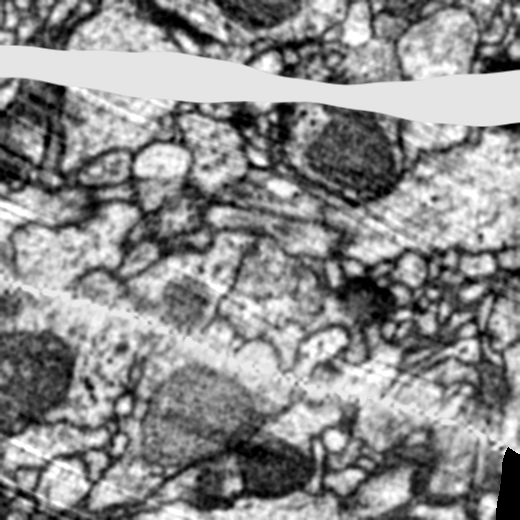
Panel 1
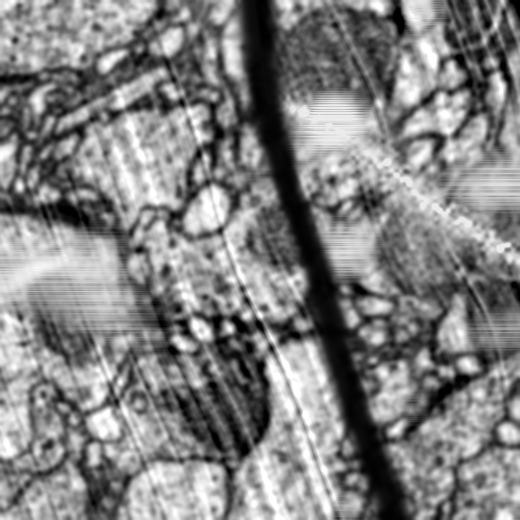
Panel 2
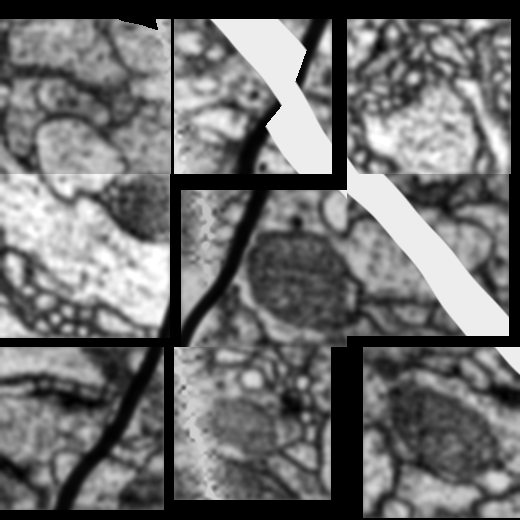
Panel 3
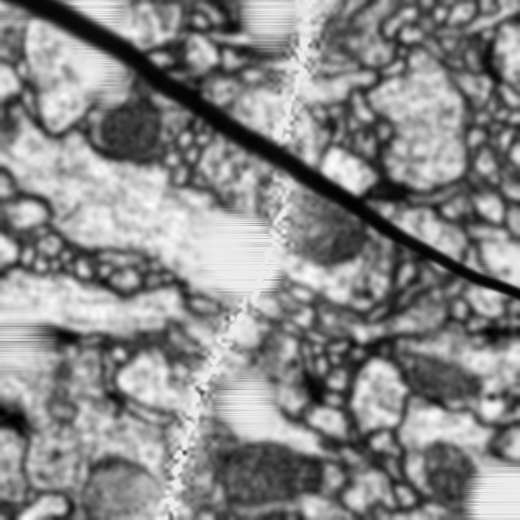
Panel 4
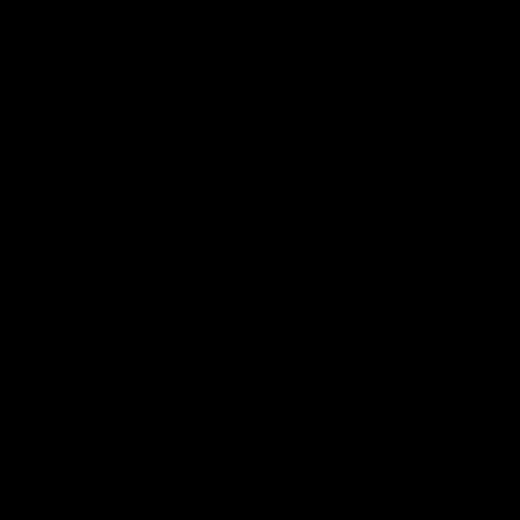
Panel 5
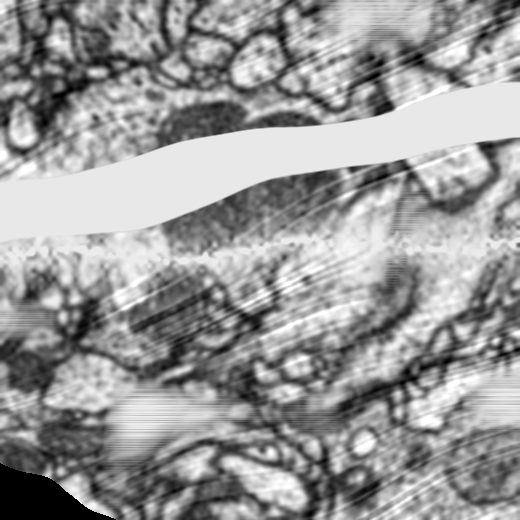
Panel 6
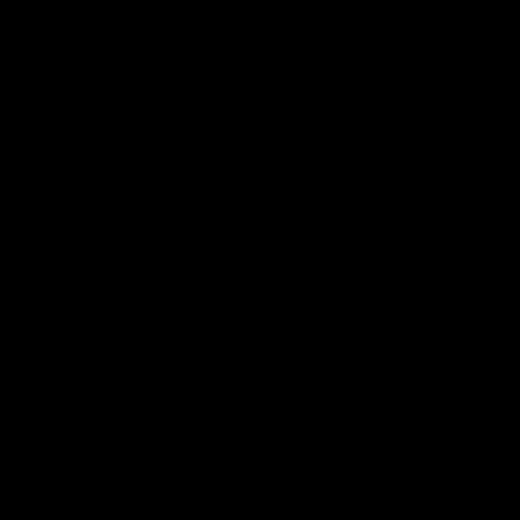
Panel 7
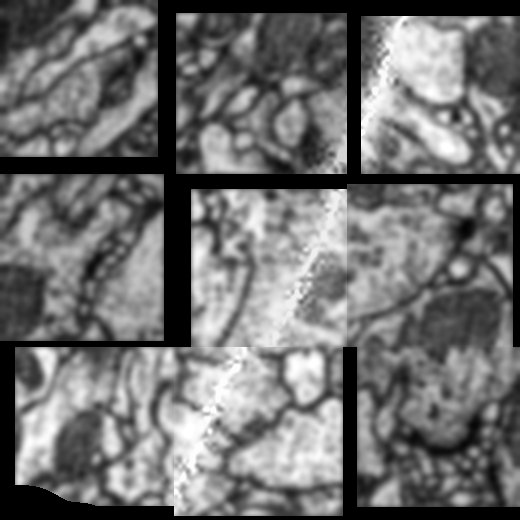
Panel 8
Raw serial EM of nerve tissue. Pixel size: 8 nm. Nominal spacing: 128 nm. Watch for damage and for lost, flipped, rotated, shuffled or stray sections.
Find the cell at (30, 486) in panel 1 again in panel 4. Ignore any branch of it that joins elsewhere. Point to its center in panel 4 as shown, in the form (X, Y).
(384, 442)

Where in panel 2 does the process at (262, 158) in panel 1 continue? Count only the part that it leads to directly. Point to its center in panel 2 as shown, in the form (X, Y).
(227, 329)

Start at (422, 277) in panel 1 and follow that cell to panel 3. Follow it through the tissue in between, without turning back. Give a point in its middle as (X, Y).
(110, 324)

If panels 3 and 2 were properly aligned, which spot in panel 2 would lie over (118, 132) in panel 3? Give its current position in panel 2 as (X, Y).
(126, 469)

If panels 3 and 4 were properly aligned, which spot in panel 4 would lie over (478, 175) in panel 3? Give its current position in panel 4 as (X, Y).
(456, 176)

